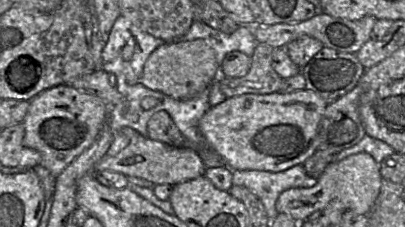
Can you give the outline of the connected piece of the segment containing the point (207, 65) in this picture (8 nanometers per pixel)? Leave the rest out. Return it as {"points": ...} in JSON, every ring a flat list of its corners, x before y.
{"points":[[203,39,171,41,158,46,146,60,141,83,173,99,194,97,210,86,219,76,219,66,212,47]]}

